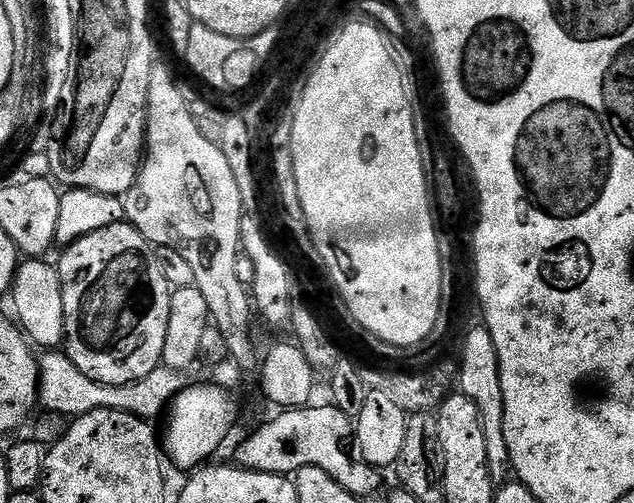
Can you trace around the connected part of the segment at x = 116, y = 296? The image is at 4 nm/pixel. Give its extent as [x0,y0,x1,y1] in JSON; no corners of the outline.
[55,222,173,386]

